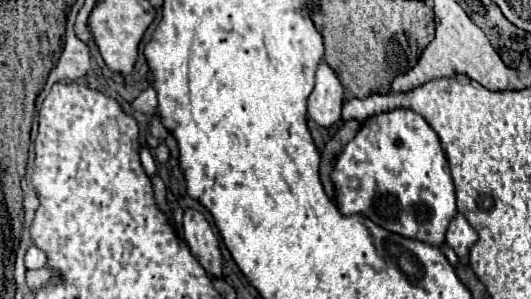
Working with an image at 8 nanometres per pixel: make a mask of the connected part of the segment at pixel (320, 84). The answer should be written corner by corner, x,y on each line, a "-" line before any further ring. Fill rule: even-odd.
322,60
316,70
316,86
308,98
308,116
320,126
332,126
340,120
344,88
336,72

